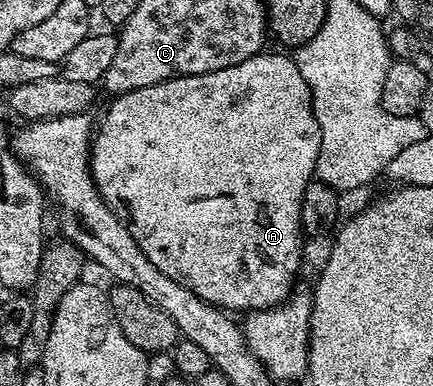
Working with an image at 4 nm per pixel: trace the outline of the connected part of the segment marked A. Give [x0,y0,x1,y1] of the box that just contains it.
[90,53,322,313]

